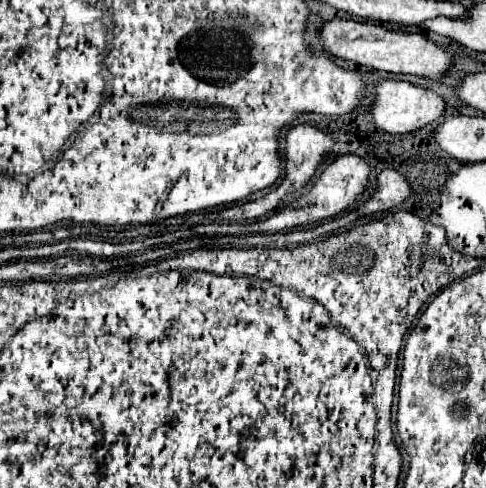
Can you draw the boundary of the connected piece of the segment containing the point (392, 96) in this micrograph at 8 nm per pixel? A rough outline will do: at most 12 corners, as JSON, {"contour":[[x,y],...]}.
{"contour":[[380,78],[376,128],[408,134],[444,112],[444,100],[406,80]]}

